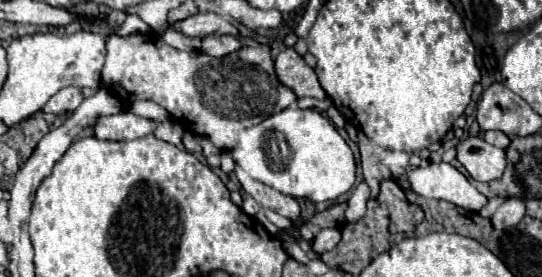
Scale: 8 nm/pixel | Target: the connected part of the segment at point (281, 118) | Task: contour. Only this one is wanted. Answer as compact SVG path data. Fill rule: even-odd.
M292 105L264 119L260 125L242 129L238 145L230 155L252 179L272 185L272 189L284 195L304 197L312 203L334 201L356 181L356 161L348 143L316 109L302 111Z

